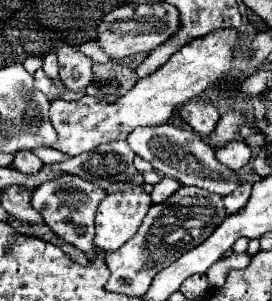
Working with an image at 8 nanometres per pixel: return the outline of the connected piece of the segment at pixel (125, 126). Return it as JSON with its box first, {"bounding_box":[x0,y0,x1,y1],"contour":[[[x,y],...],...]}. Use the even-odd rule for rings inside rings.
{"bounding_box":[49,28,237,156],"contour":[[[225,28],[185,44],[167,60],[167,64],[163,64],[151,76],[139,80],[125,96],[117,98],[111,104],[93,96],[83,96],[75,102],[57,100],[49,108],[49,120],[57,132],[57,142],[53,144],[53,148],[67,156],[79,156],[83,152],[89,152],[91,148],[97,148],[99,144],[125,140],[137,126],[165,124],[173,116],[173,112],[187,100],[195,98],[207,88],[217,86],[227,78],[233,64],[237,38],[237,30]]]}

